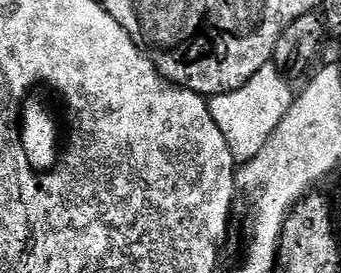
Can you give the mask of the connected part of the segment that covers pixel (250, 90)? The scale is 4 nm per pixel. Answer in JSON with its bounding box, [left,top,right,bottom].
[207,62,296,166]

